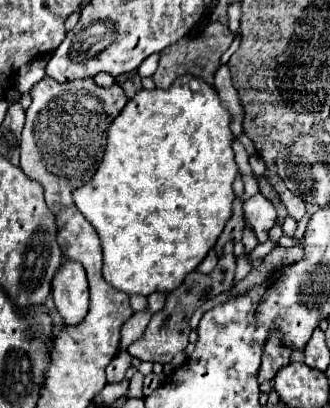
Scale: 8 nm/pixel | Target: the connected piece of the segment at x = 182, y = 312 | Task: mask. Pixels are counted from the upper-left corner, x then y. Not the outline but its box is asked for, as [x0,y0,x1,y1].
[127,241,235,363]

